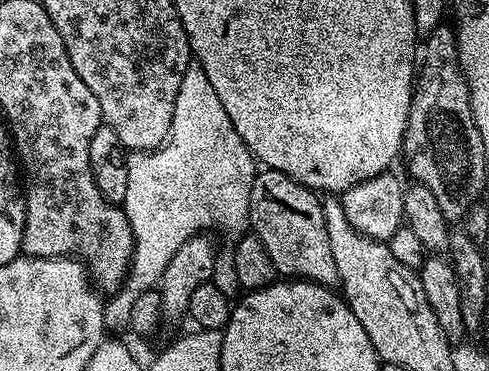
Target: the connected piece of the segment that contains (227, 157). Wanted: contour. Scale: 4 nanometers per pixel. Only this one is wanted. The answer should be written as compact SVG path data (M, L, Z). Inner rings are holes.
M190 63L175 98L175 114L169 137L152 152L129 152L127 156L127 198L124 210L131 222L133 261L125 283L108 297L103 310L105 331L129 332L131 310L139 294L156 289L167 262L187 238L208 233L208 228L237 232L249 223L251 186L259 165L247 150L239 130L231 126L219 94L215 94L201 65Z

